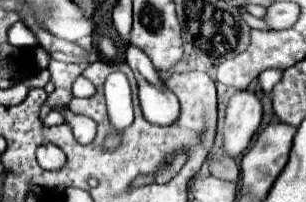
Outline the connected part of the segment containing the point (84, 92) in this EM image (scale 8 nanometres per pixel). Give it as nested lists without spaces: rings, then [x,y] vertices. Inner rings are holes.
[[[80,75],[73,84],[72,93],[74,97],[89,98],[96,93],[96,88],[89,80]]]

